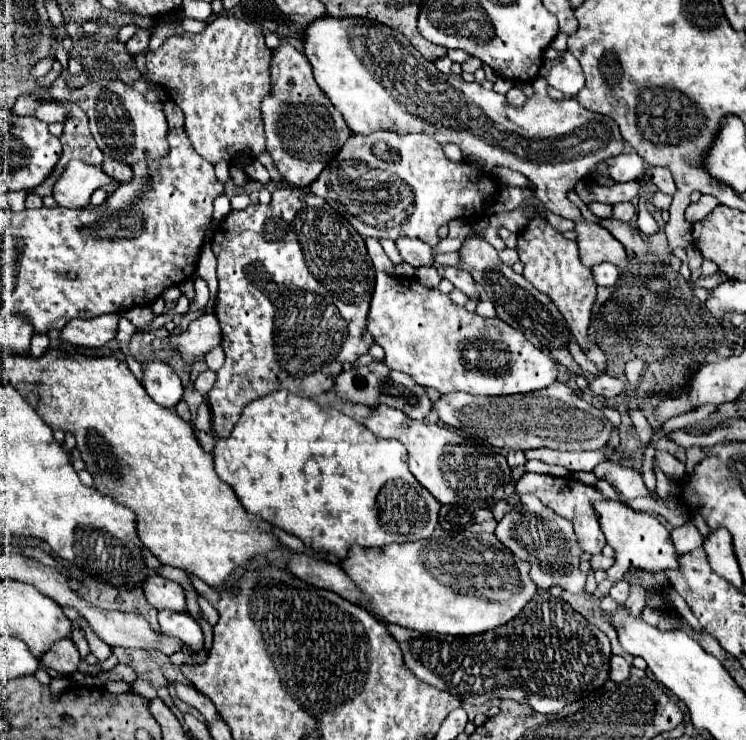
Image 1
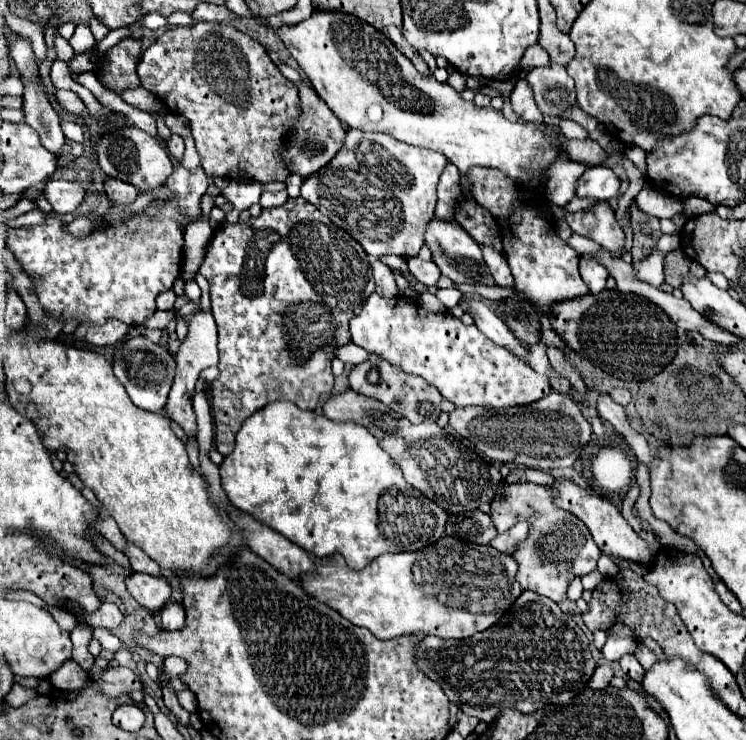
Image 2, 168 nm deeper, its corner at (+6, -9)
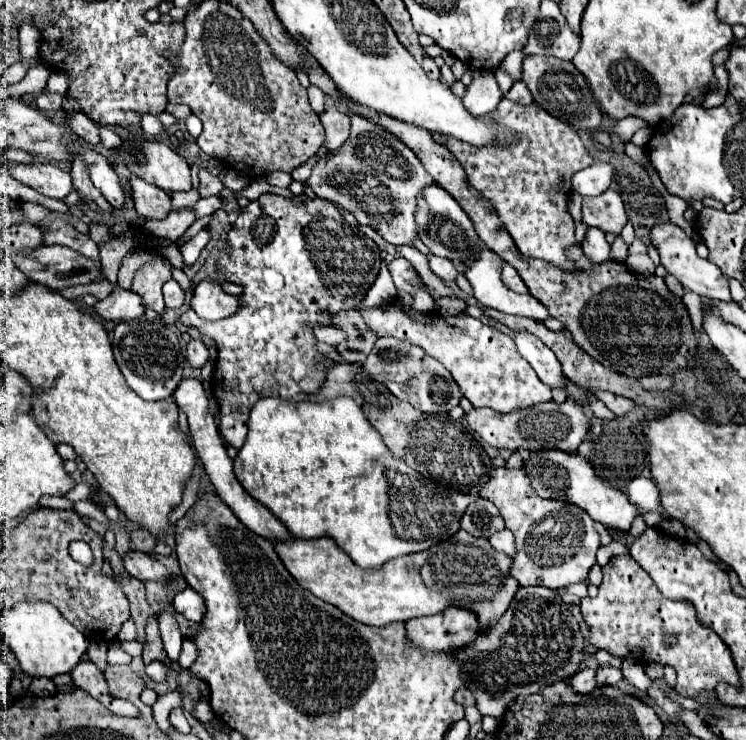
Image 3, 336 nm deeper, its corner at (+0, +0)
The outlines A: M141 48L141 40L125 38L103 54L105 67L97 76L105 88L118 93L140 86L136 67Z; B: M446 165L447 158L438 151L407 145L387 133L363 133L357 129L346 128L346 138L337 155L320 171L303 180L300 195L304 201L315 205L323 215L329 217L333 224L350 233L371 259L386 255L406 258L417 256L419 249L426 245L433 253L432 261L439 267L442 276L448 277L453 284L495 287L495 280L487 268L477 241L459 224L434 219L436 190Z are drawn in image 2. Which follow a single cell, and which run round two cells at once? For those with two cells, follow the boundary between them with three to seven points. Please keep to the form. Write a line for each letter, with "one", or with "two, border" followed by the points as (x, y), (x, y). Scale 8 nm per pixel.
A: one
B: two, border (433, 217), (426, 225), (424, 232), (425, 244)

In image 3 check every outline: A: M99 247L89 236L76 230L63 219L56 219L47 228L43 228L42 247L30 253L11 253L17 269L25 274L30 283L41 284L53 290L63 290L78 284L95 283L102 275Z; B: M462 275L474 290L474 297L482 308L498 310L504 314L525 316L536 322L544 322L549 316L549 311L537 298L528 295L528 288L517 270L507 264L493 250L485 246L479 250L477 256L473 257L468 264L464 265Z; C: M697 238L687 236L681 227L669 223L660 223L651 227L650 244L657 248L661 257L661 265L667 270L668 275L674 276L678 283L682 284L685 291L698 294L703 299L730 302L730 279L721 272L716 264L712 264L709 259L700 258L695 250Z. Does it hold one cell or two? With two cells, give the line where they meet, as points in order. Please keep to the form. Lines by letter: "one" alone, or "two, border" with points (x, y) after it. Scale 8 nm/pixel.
A: two, border (42, 245), (65, 245), (74, 251), (78, 251), (86, 258), (99, 261)
B: two, border (505, 262), (501, 269), (501, 281), (510, 289), (527, 295)
C: one

